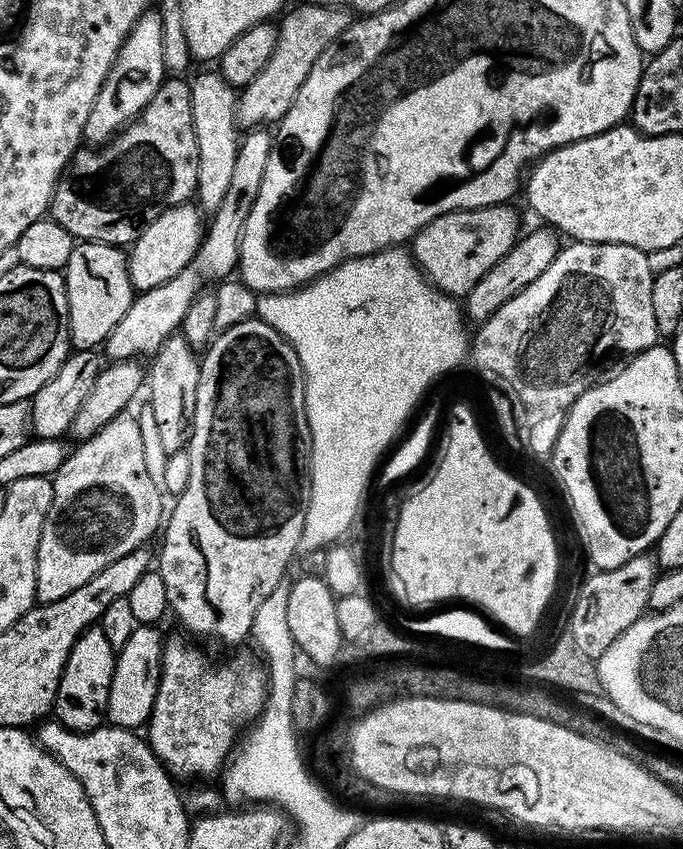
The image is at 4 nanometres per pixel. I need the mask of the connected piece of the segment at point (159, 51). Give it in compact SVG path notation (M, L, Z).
M149 10L140 15L122 42L110 74L98 90L98 98L94 98L90 118L86 118L83 139L92 146L111 140L120 129L139 116L141 110L152 101L154 94L158 94L165 79L162 18L159 11Z

